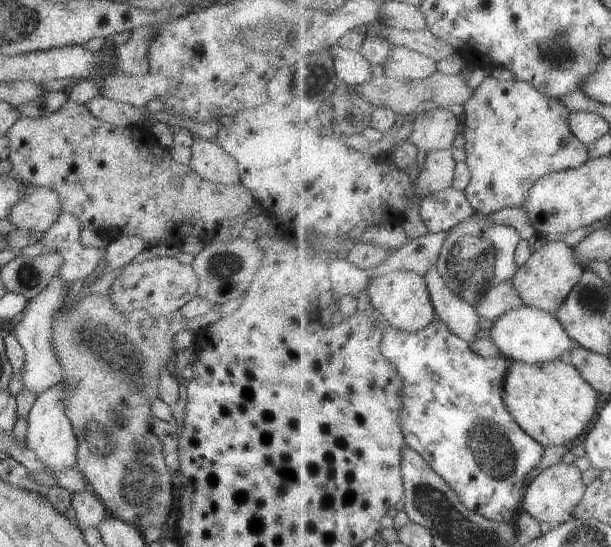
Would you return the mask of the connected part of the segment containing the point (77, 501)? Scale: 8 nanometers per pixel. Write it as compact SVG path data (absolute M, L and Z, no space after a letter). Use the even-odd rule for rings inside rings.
M88 488L82 490L82 492L71 494L71 506L81 530L96 528L108 516L101 500Z

